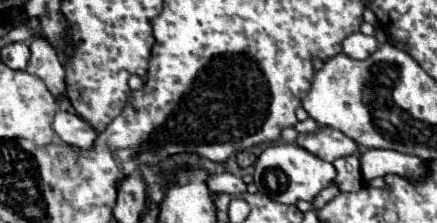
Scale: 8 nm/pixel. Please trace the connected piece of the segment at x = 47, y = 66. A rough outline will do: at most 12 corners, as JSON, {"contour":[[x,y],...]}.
{"contour":[[35,33],[27,71],[57,97],[65,93],[59,53]]}

